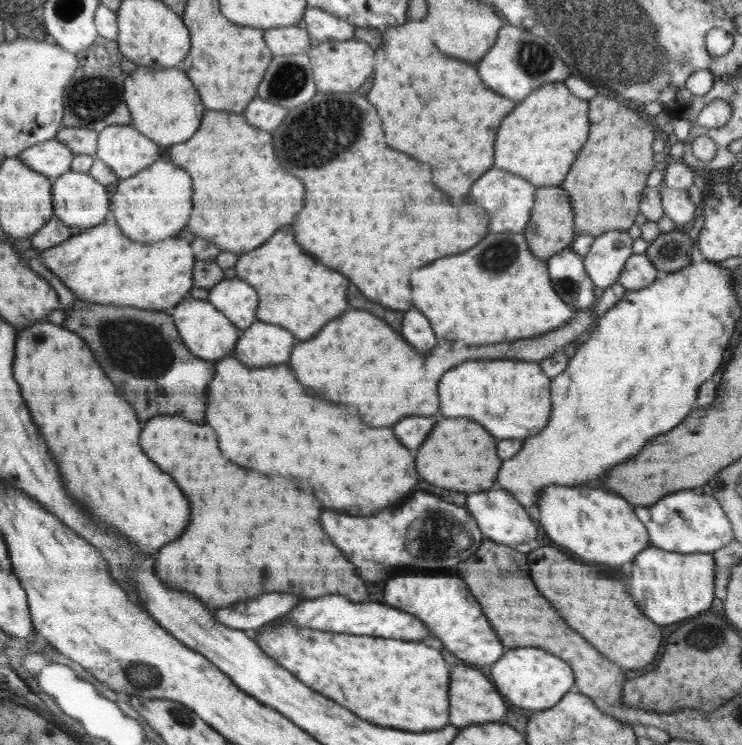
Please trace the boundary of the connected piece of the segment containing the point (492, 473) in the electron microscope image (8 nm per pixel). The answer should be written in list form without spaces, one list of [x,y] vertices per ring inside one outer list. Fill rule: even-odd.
[[[442,418],[416,450],[414,462],[420,478],[440,488],[454,488],[458,492],[488,490],[502,464],[496,456],[496,440],[480,424],[468,418]]]

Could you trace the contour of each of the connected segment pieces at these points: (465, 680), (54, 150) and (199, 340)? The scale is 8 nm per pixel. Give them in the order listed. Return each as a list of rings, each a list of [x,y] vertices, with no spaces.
[[[452,666],[450,670],[450,724],[464,728],[480,722],[498,722],[502,714],[502,696],[488,678],[468,666]]]
[[[51,138],[50,141],[30,146],[30,149],[23,150],[16,157],[20,157],[20,161],[32,167],[32,170],[40,171],[54,180],[71,170],[75,155],[66,143]]]
[[[188,295],[174,308],[172,316],[177,331],[192,354],[213,362],[233,354],[242,330],[234,326],[234,323],[230,322],[211,302],[194,300]]]

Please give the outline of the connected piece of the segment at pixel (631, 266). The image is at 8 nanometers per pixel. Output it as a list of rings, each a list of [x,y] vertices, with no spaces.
[[[644,253],[634,254],[624,264],[617,282],[628,290],[643,289],[656,280],[656,274],[656,268],[648,256]]]

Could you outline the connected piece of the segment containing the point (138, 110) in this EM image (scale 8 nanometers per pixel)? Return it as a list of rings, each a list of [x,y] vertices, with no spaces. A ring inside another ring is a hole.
[[[138,66],[128,74],[124,86],[124,98],[131,114],[130,126],[156,144],[172,147],[186,142],[198,130],[206,108],[182,70],[154,70],[150,66]]]

